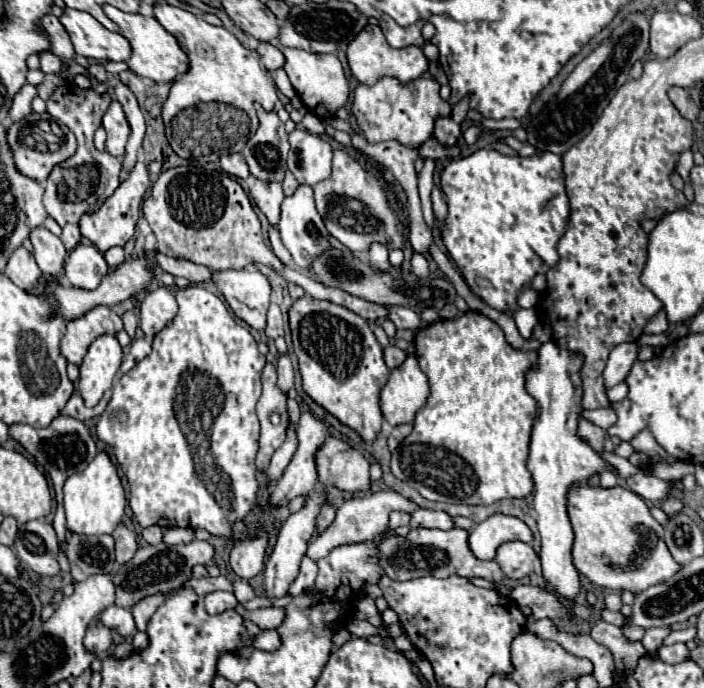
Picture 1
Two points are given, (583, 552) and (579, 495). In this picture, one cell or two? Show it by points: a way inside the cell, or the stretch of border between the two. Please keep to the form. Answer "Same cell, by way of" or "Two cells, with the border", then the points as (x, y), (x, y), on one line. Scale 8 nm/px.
Same cell, by way of (586, 527)

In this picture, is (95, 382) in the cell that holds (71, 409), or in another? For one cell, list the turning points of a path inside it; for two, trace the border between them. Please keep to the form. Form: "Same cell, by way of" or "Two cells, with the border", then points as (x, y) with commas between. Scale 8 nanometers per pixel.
Two cells, with the border (76, 390), (79, 391), (80, 396), (89, 407), (96, 406), (105, 396), (105, 393), (111, 391)

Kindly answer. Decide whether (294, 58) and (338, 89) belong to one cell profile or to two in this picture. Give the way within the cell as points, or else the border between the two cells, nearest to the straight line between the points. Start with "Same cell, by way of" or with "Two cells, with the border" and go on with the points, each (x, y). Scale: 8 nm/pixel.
Same cell, by way of (314, 82)

